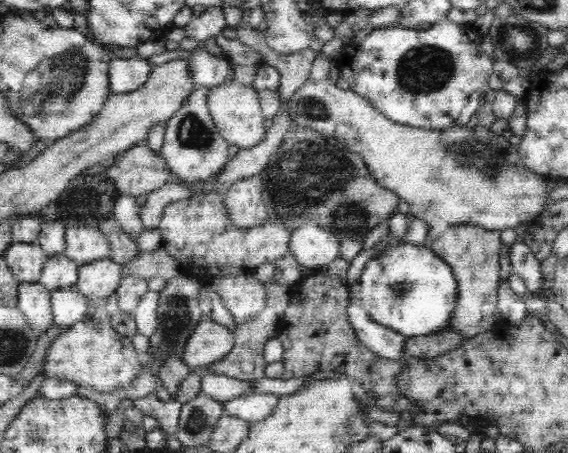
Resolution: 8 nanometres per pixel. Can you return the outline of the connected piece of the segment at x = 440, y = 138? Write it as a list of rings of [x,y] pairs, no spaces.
[[[307,80],[307,82],[302,84],[291,97],[289,117],[291,118],[291,121],[296,122],[296,125],[309,127],[327,138],[334,137],[338,141],[339,146],[343,146],[350,151],[359,153],[358,155],[362,157],[367,170],[378,182],[378,185],[384,186],[384,188],[398,194],[400,199],[408,203],[409,211],[414,217],[429,223],[431,237],[440,237],[449,225],[465,224],[466,222],[476,224],[486,230],[498,230],[498,227],[514,227],[520,225],[520,223],[524,223],[524,221],[533,220],[535,217],[538,217],[538,215],[543,212],[546,201],[548,201],[548,179],[550,177],[534,173],[532,170],[528,169],[520,159],[518,148],[513,147],[510,144],[509,139],[504,139],[501,135],[496,135],[494,132],[490,132],[489,128],[486,127],[480,127],[478,125],[473,129],[468,126],[450,127],[450,129],[440,131],[439,129],[416,128],[410,127],[409,125],[394,123],[381,111],[372,107],[372,104],[367,99],[364,99],[364,97],[354,93],[352,90],[342,90],[341,88],[338,88],[336,83],[334,84],[330,80],[322,80],[319,82]]]

